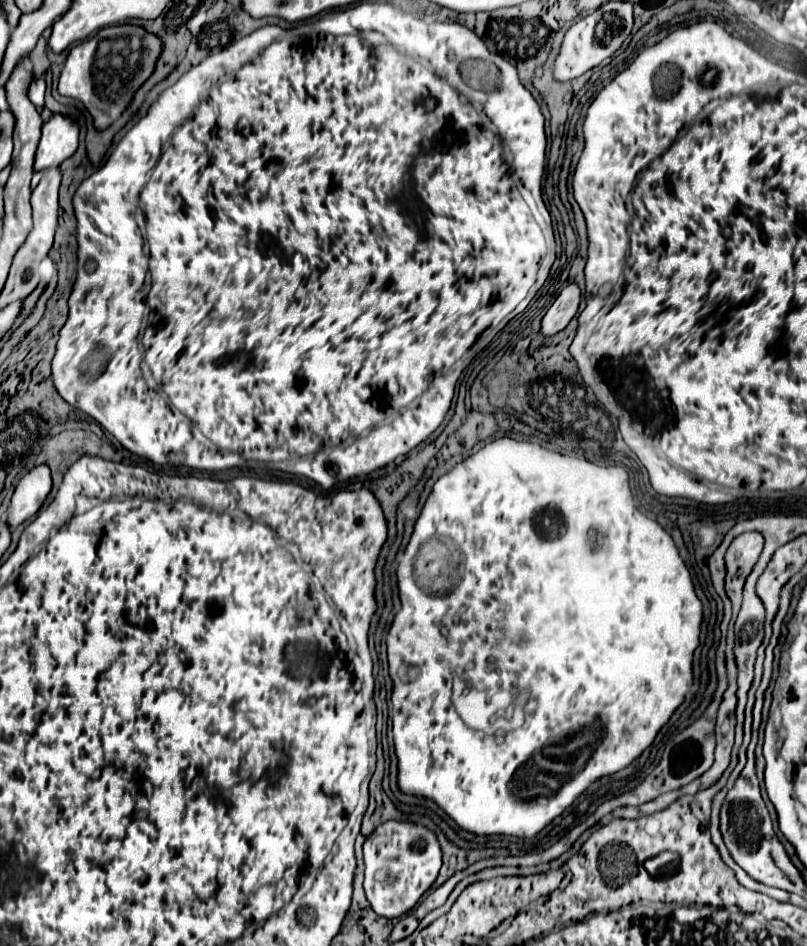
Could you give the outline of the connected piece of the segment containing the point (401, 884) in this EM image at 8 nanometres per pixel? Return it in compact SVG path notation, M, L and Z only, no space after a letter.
M387 821L363 845L365 853L365 895L373 911L385 919L395 919L411 911L425 891L435 883L441 869L441 847L437 837L415 823Z

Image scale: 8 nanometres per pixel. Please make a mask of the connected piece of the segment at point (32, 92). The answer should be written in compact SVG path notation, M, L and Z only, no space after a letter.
M37 78L29 87L29 99L31 102L38 108L41 109L45 106L45 101L43 101L43 97L45 97L46 92L46 83L43 79Z

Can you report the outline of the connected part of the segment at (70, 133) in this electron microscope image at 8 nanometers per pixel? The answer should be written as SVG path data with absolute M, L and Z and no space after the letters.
M53 115L41 131L37 155L35 155L35 171L47 171L59 167L65 159L69 159L77 151L79 143L79 127L73 119L63 115Z

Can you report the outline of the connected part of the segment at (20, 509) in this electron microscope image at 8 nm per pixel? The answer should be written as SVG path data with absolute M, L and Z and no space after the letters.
M47 465L33 467L25 477L21 477L21 481L13 493L11 513L7 517L7 523L11 523L11 527L15 529L19 523L33 517L37 513L37 509L43 505L51 487L53 487L51 469Z

